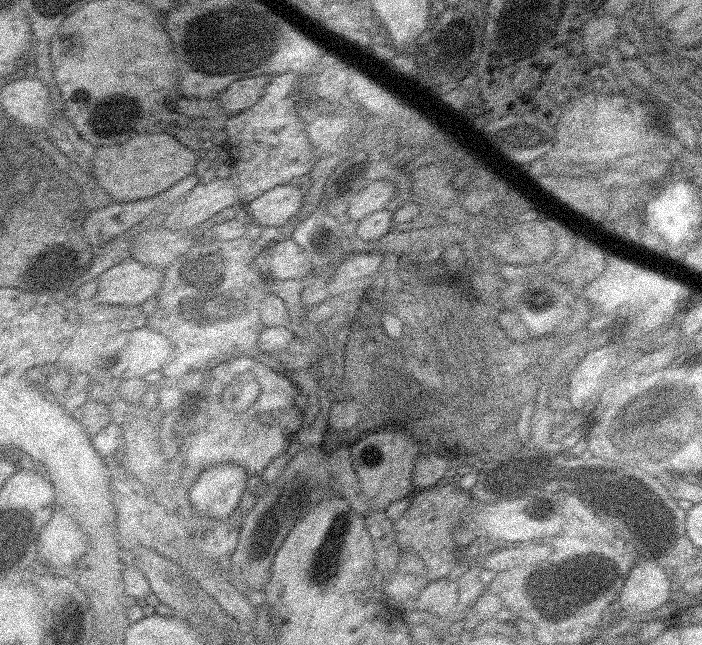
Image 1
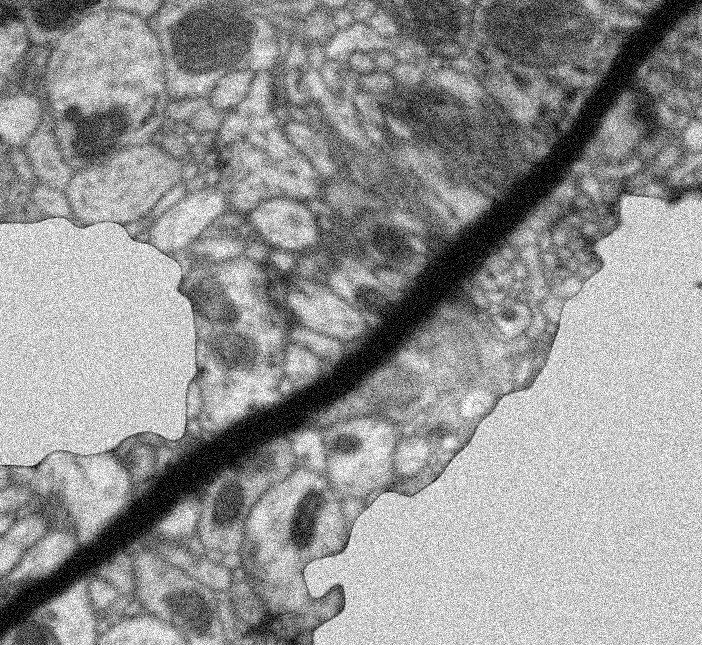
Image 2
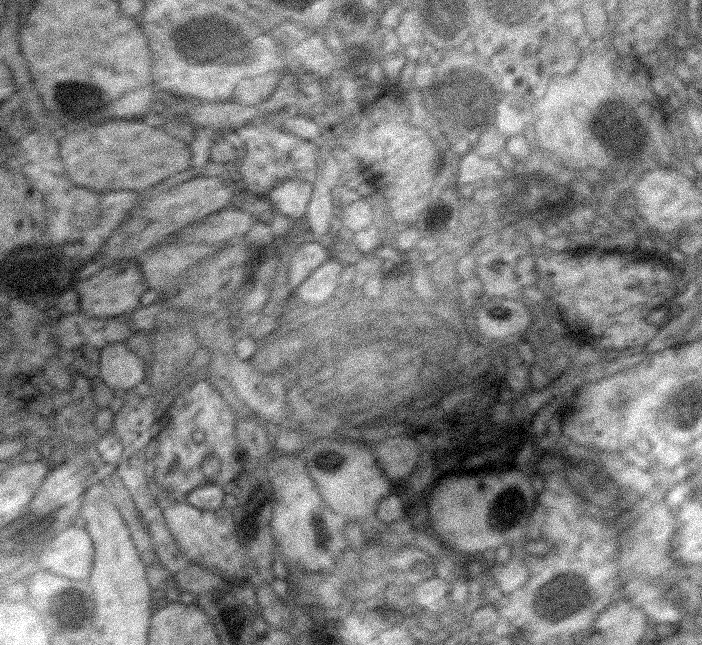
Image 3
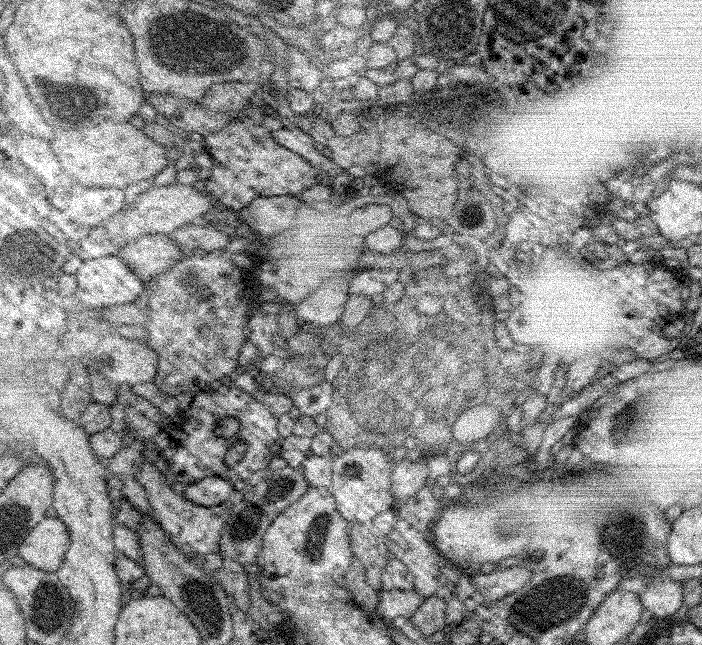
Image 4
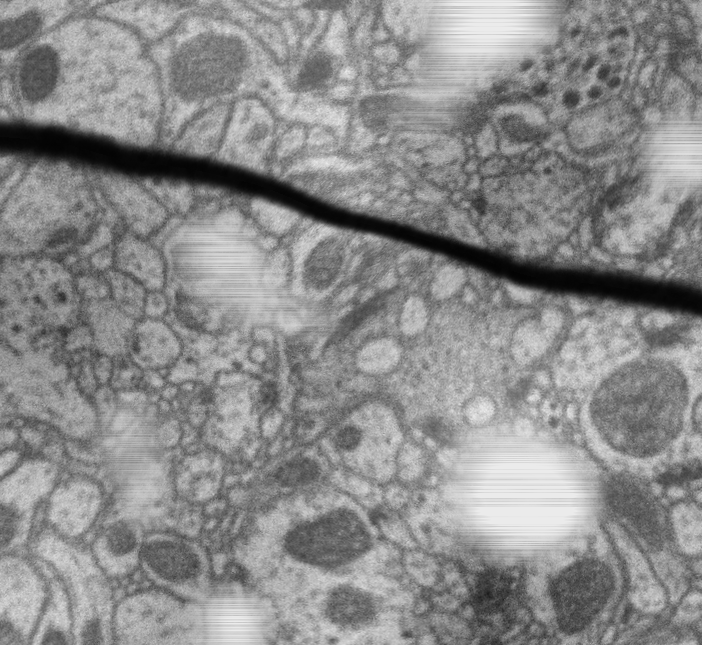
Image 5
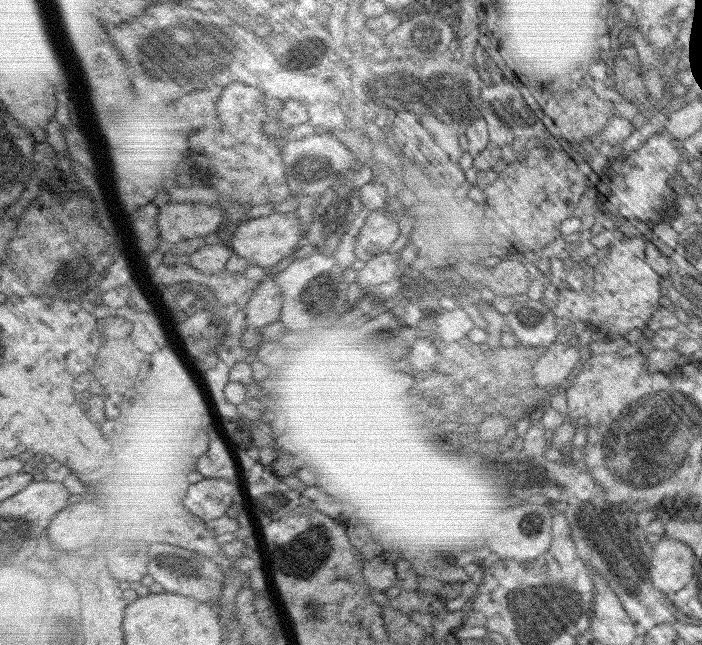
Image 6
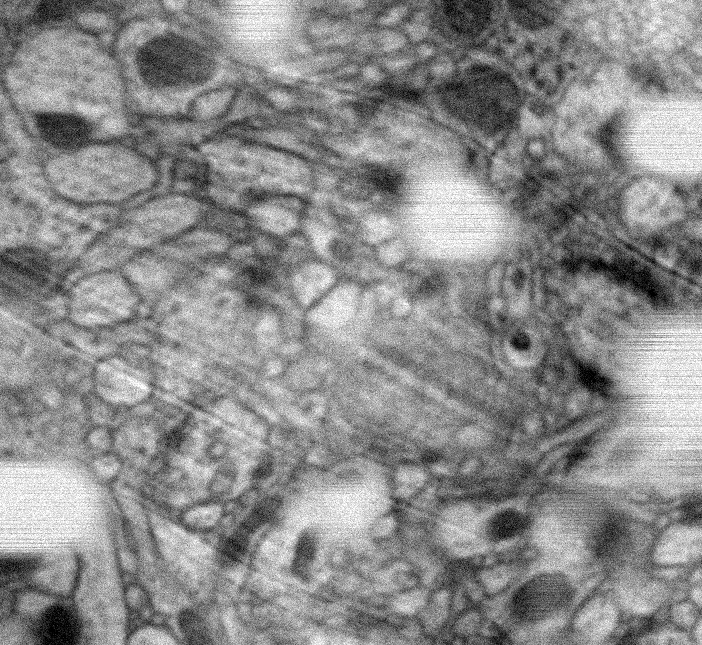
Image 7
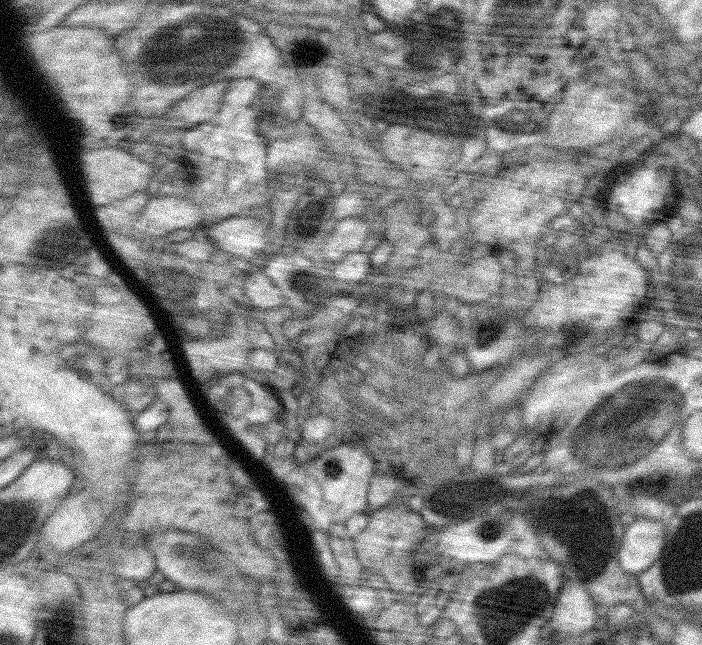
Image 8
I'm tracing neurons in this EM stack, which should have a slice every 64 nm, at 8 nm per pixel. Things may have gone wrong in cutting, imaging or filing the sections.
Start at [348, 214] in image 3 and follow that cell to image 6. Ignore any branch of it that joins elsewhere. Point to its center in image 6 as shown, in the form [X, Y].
[380, 232]

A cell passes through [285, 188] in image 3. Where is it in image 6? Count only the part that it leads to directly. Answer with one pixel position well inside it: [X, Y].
[271, 240]

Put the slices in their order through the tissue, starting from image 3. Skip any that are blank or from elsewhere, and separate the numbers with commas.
3, 7, 4, 2, 1, 8, 6, 5

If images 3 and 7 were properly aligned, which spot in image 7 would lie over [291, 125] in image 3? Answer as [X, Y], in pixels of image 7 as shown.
[257, 136]

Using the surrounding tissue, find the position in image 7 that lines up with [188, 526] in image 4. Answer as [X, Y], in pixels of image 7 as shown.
[184, 552]

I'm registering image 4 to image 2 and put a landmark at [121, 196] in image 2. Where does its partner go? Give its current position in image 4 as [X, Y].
[112, 163]

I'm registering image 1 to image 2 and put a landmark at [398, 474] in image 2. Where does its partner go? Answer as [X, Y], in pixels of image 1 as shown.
[417, 486]

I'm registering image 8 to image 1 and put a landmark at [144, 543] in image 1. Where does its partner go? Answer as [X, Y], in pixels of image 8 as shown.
[160, 521]

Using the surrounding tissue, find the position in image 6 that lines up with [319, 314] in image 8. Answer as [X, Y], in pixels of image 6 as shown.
[324, 322]

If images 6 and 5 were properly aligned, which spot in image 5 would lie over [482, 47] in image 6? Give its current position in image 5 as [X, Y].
[502, 67]

